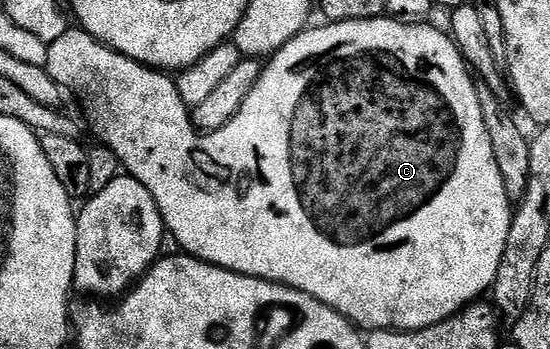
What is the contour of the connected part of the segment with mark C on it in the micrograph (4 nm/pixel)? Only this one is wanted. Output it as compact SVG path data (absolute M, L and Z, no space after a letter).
M382 16L371 17L365 21L334 21L323 23L315 29L309 27L303 33L299 33L290 43L286 43L280 50L272 54L270 60L261 68L258 83L254 83L254 91L246 95L238 115L226 127L222 127L213 133L201 133L190 124L190 113L184 104L182 95L178 95L176 82L167 72L159 69L151 69L149 65L138 63L129 57L123 57L121 53L116 53L113 49L108 49L100 41L96 41L87 31L79 27L70 27L62 35L62 39L54 39L48 46L47 71L50 79L54 79L60 84L61 90L73 93L80 100L80 105L84 108L84 113L88 116L88 125L96 132L96 141L101 146L108 146L110 151L117 156L119 164L126 170L127 176L136 177L146 191L154 199L158 211L164 220L165 230L173 237L178 239L181 250L185 254L193 257L199 257L201 261L208 262L209 265L219 265L221 269L231 269L233 273L244 273L247 277L260 277L264 281L276 281L280 285L289 285L291 289L302 291L322 303L326 303L334 311L338 311L344 317L348 318L353 325L364 331L374 329L391 329L393 331L407 331L409 329L425 329L439 321L445 321L447 317L453 317L459 313L466 305L471 305L477 299L491 290L496 282L498 275L498 263L502 263L502 251L506 251L506 239L510 235L512 226L512 214L514 212L513 202L510 200L506 187L502 187L502 175L498 172L498 163L494 163L494 147L490 147L490 135L486 135L486 119L482 115L482 103L478 99L478 85L470 72L463 55L455 41L447 32L444 33L432 23L413 23L410 21L398 21L395 17Z

